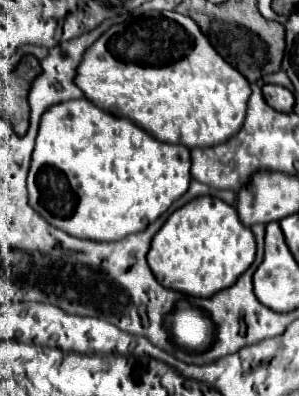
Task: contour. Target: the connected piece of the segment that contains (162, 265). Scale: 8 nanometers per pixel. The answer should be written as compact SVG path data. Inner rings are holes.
M201 196L175 210L155 234L147 254L155 278L165 288L199 298L209 298L219 290L229 288L253 264L253 260L253 232L241 224L233 206L213 196Z

